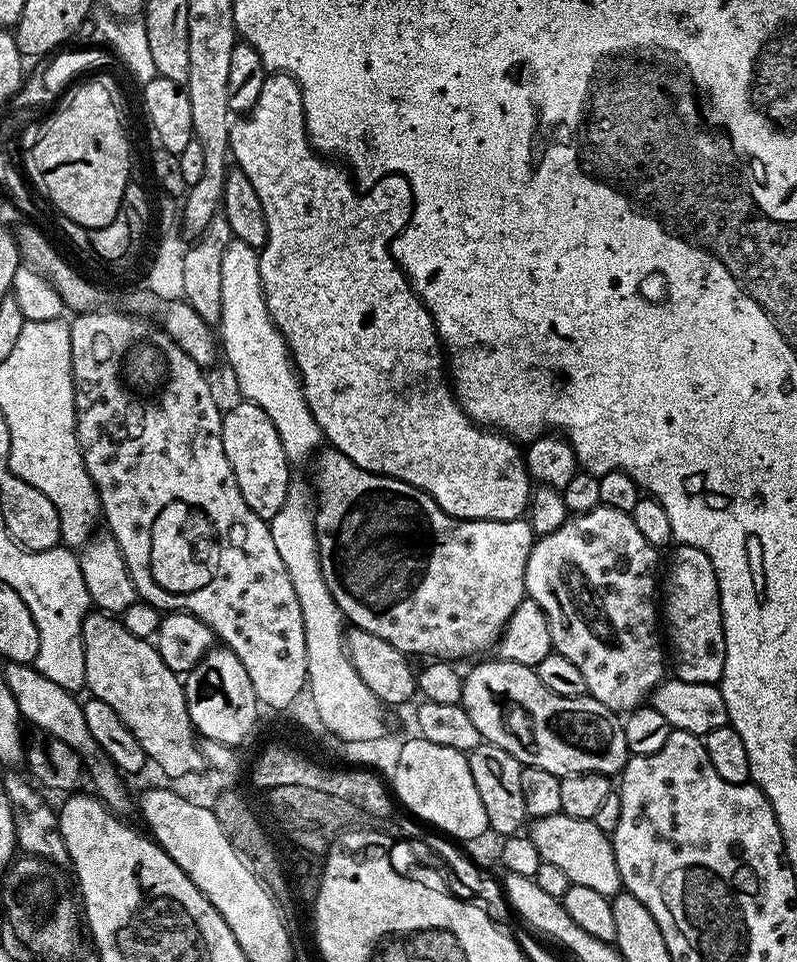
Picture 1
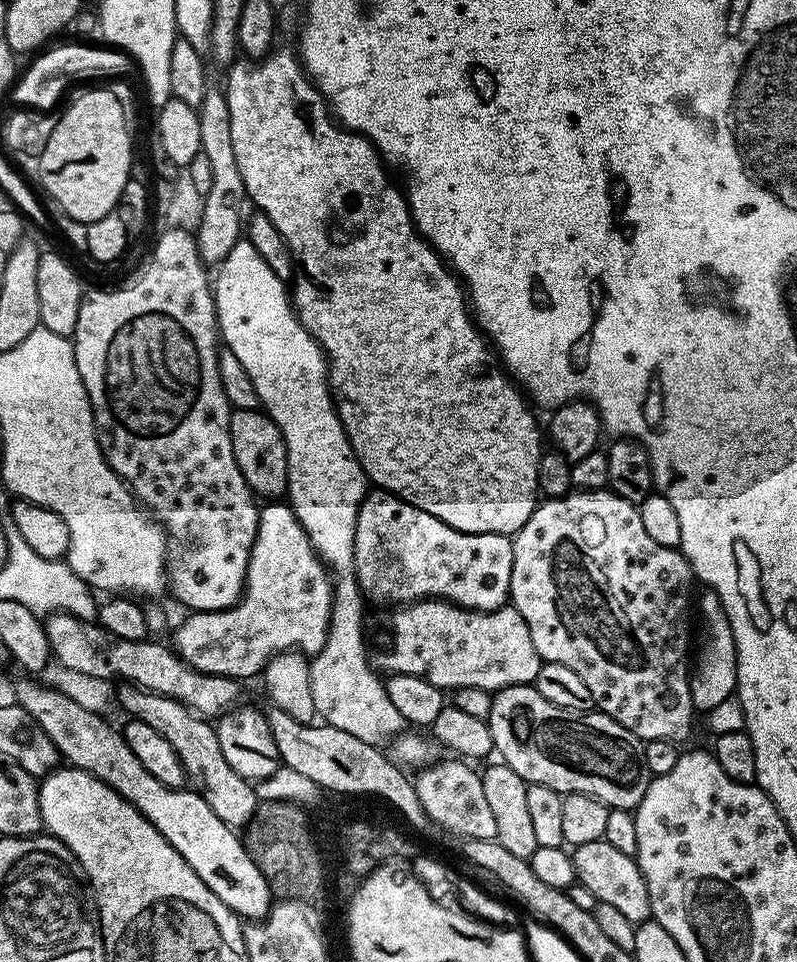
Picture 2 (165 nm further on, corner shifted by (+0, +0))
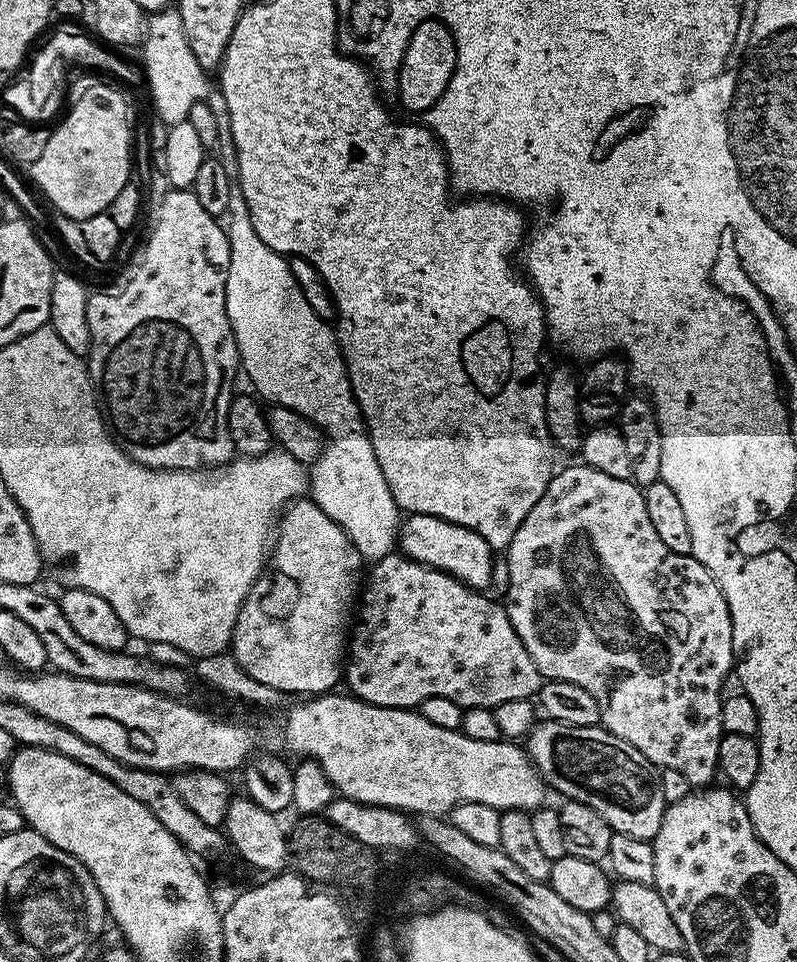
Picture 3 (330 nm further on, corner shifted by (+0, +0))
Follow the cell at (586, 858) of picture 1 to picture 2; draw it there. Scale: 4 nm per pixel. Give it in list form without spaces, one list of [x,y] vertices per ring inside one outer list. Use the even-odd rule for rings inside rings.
[[[591,840],[575,845],[570,855],[574,862],[576,879],[590,894],[594,894],[597,902],[606,906],[615,906],[619,912],[626,914],[632,924],[643,924],[651,917],[650,898],[646,890],[646,882],[642,878],[642,870],[636,864],[635,856],[622,854],[610,846],[610,842],[602,840]]]

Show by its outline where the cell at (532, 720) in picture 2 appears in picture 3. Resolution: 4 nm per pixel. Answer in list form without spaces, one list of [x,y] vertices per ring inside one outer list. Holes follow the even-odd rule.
[[[544,718],[528,733],[526,751],[551,791],[598,810],[613,832],[649,842],[658,834],[666,807],[660,772],[630,742],[622,742],[602,726],[574,726]]]

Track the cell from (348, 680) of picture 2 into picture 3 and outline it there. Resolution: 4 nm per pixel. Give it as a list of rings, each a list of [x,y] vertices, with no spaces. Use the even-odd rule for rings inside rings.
[[[330,430],[320,457],[313,461],[308,472],[310,499],[326,510],[354,542],[361,561],[375,562],[386,558],[400,539],[402,513],[386,486],[382,466],[374,455],[374,446],[360,434],[348,430]]]

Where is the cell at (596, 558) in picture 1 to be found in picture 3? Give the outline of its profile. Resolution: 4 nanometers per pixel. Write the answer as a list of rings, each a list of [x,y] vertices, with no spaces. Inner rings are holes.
[[[575,462],[569,468],[555,473],[548,484],[546,494],[534,502],[534,510],[526,514],[522,526],[514,534],[510,546],[506,549],[508,556],[508,600],[506,607],[508,617],[518,634],[522,638],[522,646],[534,658],[534,666],[538,666],[544,680],[570,682],[582,686],[594,702],[598,702],[600,724],[610,734],[622,738],[622,742],[630,742],[634,750],[646,754],[646,758],[657,769],[680,771],[686,782],[696,790],[703,789],[717,779],[720,763],[718,762],[718,746],[724,737],[724,723],[722,722],[722,706],[725,702],[724,683],[728,676],[733,675],[736,655],[732,645],[732,623],[730,610],[726,606],[726,598],[714,582],[710,570],[702,566],[693,555],[674,554],[662,543],[650,522],[650,514],[646,514],[646,502],[643,491],[632,480],[610,478],[610,474],[602,474],[602,470],[594,470],[583,462]]]

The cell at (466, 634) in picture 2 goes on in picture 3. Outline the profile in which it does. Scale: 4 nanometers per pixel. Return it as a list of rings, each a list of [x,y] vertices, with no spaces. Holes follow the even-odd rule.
[[[392,551],[390,555],[371,565],[372,573],[367,573],[366,583],[358,596],[358,611],[354,616],[354,623],[350,628],[350,643],[346,648],[346,684],[350,687],[351,695],[358,700],[365,700],[368,704],[382,706],[383,708],[407,708],[415,709],[426,698],[441,696],[450,698],[450,702],[459,704],[465,708],[491,708],[496,709],[502,702],[514,702],[515,700],[532,700],[539,693],[542,677],[538,666],[534,666],[534,658],[522,646],[522,638],[514,630],[514,626],[508,617],[508,609],[503,603],[495,604],[490,597],[484,596],[483,591],[468,588],[460,580],[449,574],[439,572],[437,568],[426,568],[424,565],[414,562],[409,556],[399,551]]]

